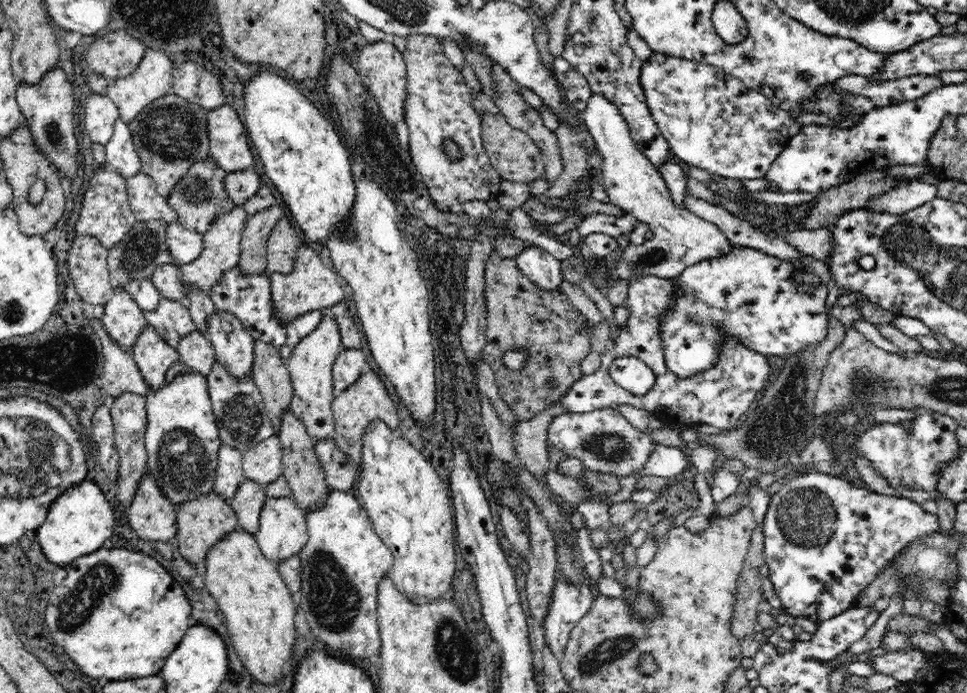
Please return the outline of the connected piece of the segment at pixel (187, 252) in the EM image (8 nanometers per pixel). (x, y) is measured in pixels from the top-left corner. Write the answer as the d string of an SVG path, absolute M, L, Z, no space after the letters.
M172 222L166 228L166 245L170 256L174 257L178 264L190 264L202 254L204 235L178 222Z

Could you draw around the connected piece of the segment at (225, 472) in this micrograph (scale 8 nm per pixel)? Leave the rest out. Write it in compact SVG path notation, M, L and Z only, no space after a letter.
M221 443L213 491L230 501L238 485L245 479L242 468L243 452L229 444Z

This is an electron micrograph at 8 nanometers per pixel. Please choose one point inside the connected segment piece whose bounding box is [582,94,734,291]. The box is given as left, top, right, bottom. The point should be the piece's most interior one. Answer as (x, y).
(681, 238)

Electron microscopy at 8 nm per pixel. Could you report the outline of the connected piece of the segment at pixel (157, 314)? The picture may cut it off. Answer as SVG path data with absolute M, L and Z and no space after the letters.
M162 297L154 310L144 312L144 318L154 327L157 334L176 350L184 336L197 331L189 307L181 301Z

